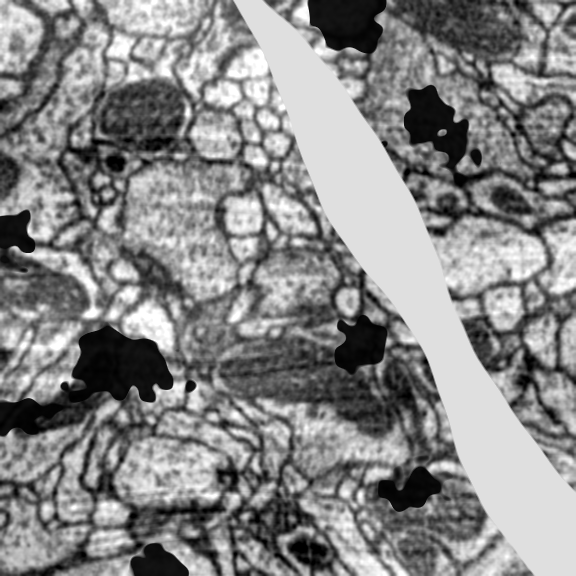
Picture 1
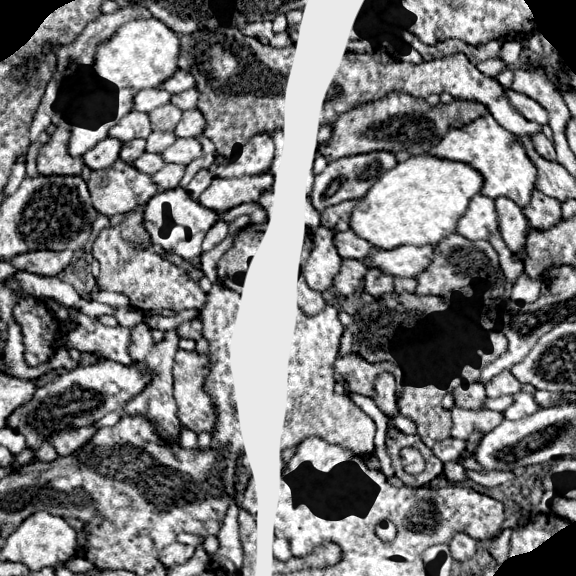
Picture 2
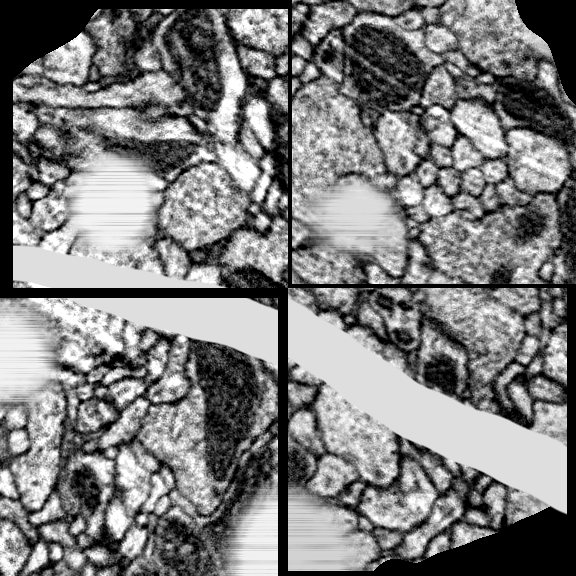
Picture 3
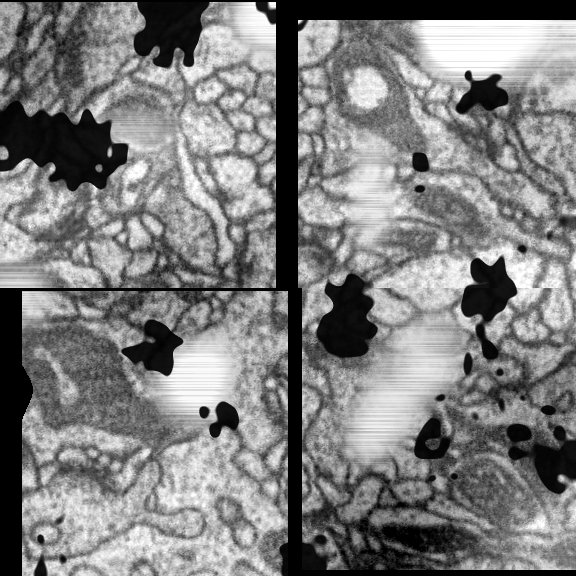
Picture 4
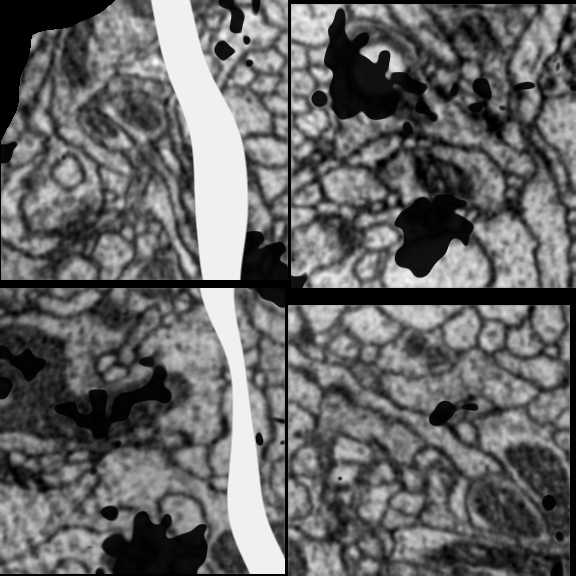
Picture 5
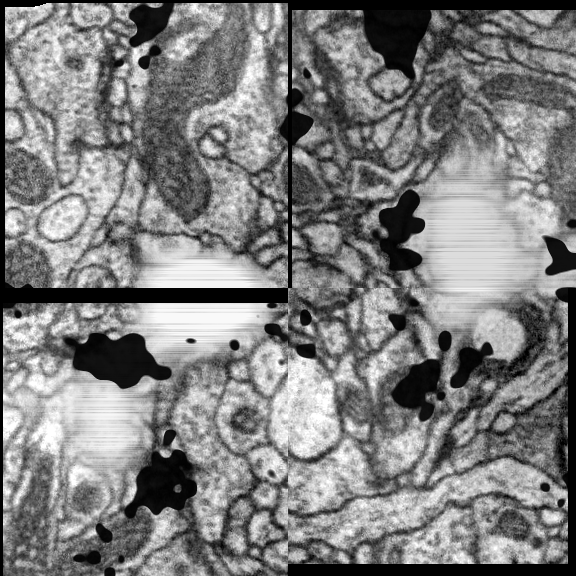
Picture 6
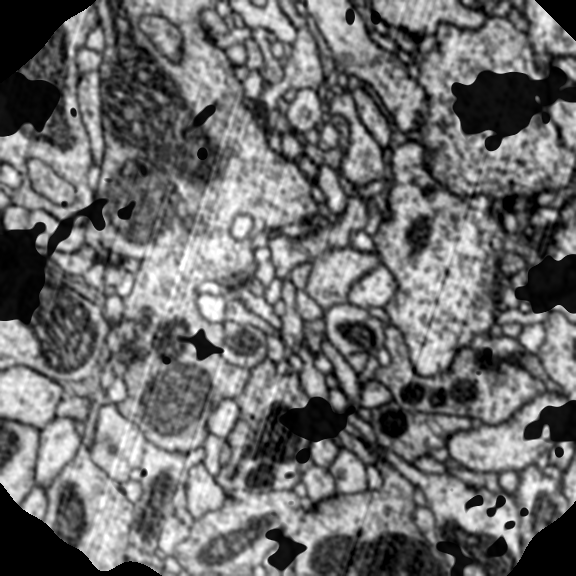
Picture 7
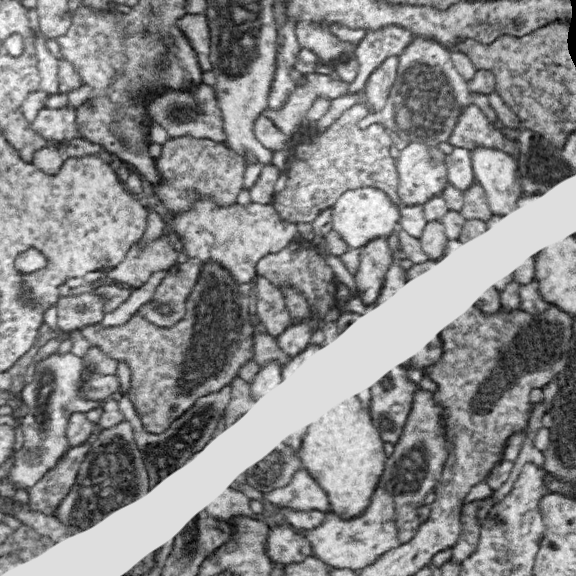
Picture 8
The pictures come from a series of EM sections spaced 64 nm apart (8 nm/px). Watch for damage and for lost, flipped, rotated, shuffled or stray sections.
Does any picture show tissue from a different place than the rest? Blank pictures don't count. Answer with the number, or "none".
7

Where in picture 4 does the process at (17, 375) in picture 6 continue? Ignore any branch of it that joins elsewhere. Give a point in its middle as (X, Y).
(357, 538)

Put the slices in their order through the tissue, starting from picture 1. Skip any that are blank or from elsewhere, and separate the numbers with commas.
1, 3, 8, 2, 4, 5, 6

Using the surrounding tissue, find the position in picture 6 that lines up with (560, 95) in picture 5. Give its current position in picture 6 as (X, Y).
(479, 516)

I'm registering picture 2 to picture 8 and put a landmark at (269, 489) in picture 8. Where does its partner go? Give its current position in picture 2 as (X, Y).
(498, 252)

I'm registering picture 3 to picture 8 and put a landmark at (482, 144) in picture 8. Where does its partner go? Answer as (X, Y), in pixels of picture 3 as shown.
(454, 95)

